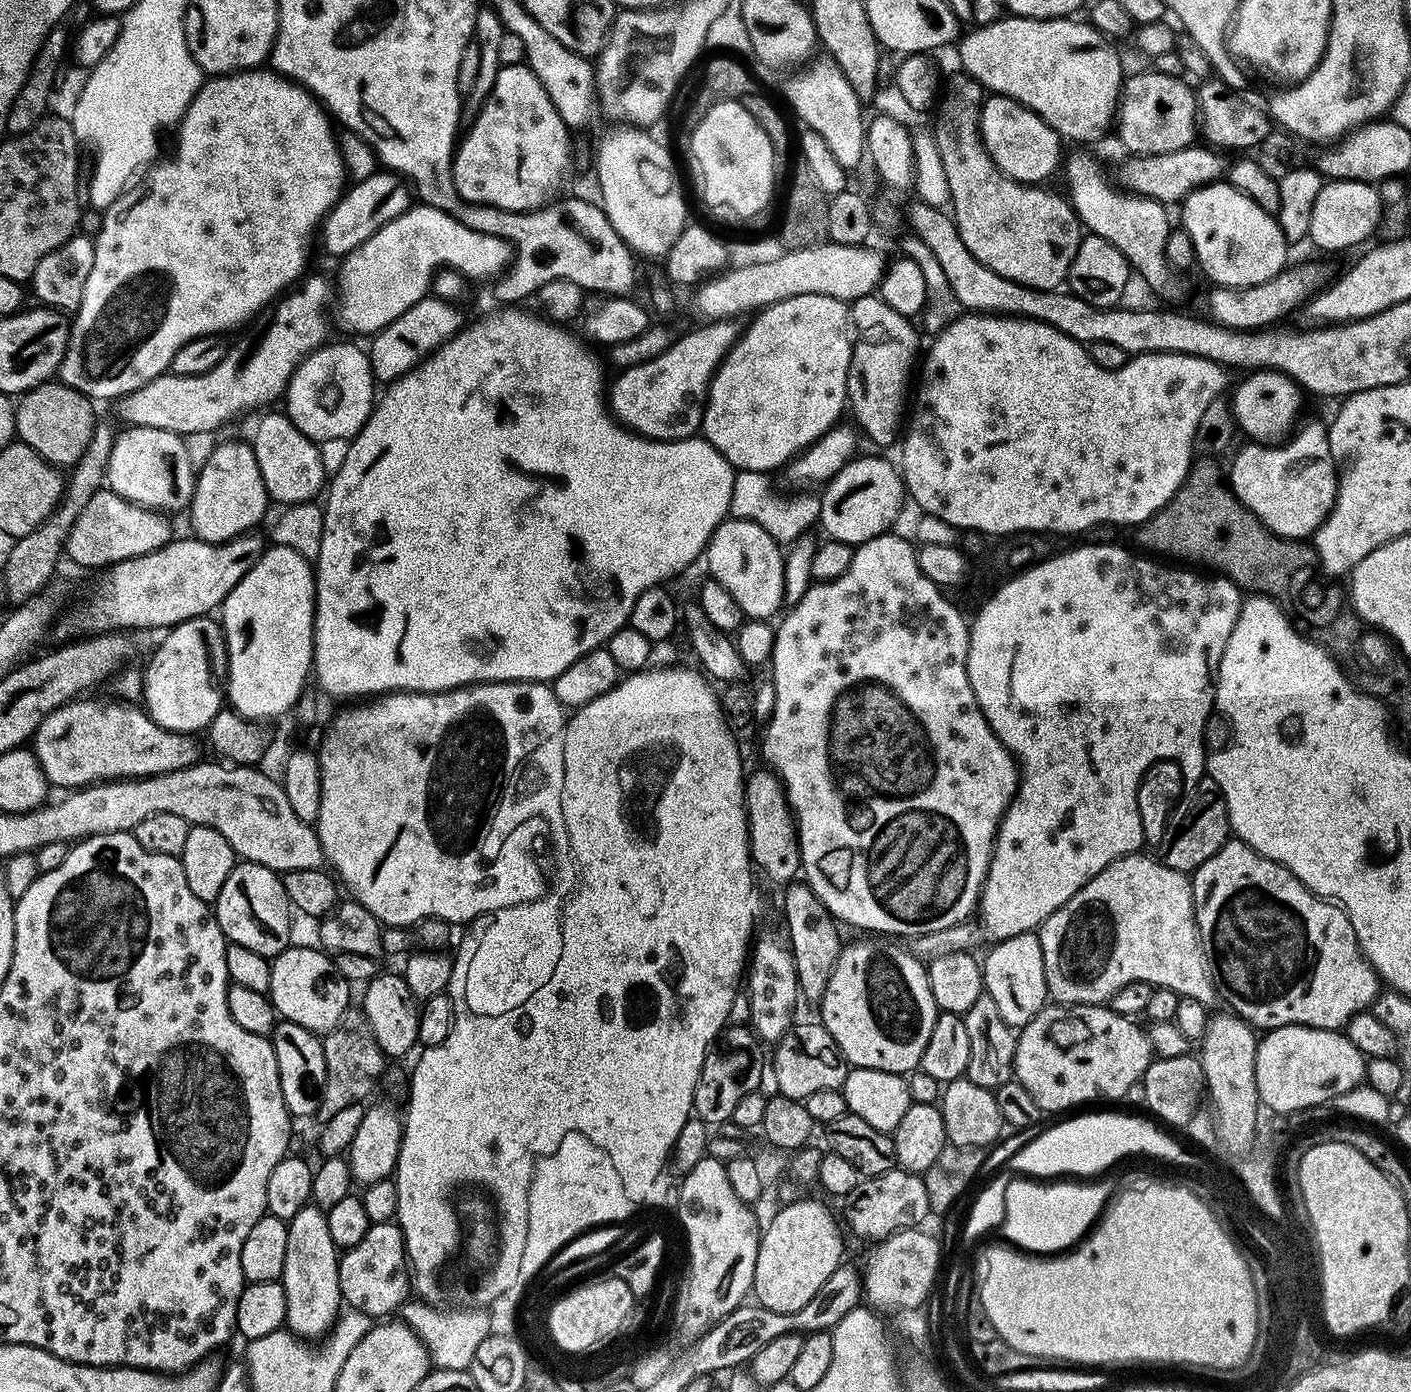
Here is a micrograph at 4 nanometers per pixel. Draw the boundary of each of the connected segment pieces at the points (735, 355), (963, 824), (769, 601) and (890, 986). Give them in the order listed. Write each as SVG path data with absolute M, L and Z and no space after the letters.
M802 294L804 300L796 297L786 298L785 301L778 301L763 310L757 311L751 317L750 323L745 327L740 339L730 349L728 355L720 361L716 375L712 378L712 383L708 386L708 398L704 405L704 413L708 415L708 430L703 433L703 439L718 449L732 465L733 469L745 472L771 473L771 468L787 465L789 461L800 455L805 448L809 448L814 441L819 440L829 432L831 428L837 427L840 415L845 414L848 403L848 371L851 366L851 354L853 337L848 337L850 333L849 305L840 300L828 297L826 300L816 300L818 294Z
M885 534L885 535L882 535L882 536L875 536L875 538L873 538L873 539L872 539L872 540L868 540L868 541L866 541L866 542L865 542L865 544L861 544L861 545L859 545L859 547L857 547L857 548L856 548L856 549L855 549L855 551L853 551L853 553L852 553L852 561L851 561L851 562L850 562L850 566L849 566L849 567L848 567L848 568L847 568L847 569L846 569L846 571L845 571L845 572L844 572L844 573L842 573L842 575L840 575L840 576L839 576L839 577L838 577L838 578L834 578L834 579L833 579L833 580L822 580L822 581L819 581L819 582L816 582L816 583L813 583L813 584L812 584L812 585L811 585L811 586L812 586L812 587L813 587L813 588L808 588L808 589L806 589L806 590L805 590L805 592L804 592L804 597L802 597L802 598L801 598L801 600L800 600L800 601L798 601L798 602L797 602L797 604L796 604L796 605L794 605L794 606L793 606L793 608L792 608L792 613L790 613L790 614L789 614L789 616L788 616L788 617L786 617L786 618L785 618L785 620L784 620L784 621L782 621L782 622L781 622L781 624L780 624L780 628L779 628L779 624L778 624L778 627L777 627L777 628L776 628L776 629L775 629L775 633L776 633L776 641L775 641L775 642L774 642L774 646L773 646L773 647L772 647L772 658L771 658L771 661L770 661L770 675L771 675L771 677L772 677L772 682L773 682L773 686L774 686L774 690L775 690L775 691L776 691L776 697L775 697L775 698L774 698L774 712L773 712L773 714L772 714L772 716L771 716L771 718L769 718L769 720L768 720L768 722L767 722L767 723L765 723L765 724L764 724L764 725L763 725L763 728L762 728L762 730L764 730L764 760L765 760L765 762L766 762L766 763L768 763L768 764L769 764L769 765L768 765L768 764L765 764L765 765L767 765L767 767L768 767L768 768L769 768L769 769L771 769L771 771L772 771L772 772L773 772L773 773L775 773L775 775L776 775L776 776L777 776L777 777L778 777L778 779L779 779L779 781L780 781L780 783L781 783L781 785L782 785L782 787L783 787L783 789L784 789L784 794L785 794L785 797L786 797L786 799L787 799L787 801L788 801L788 806L789 806L789 809L791 809L791 811L792 811L792 812L793 812L793 813L794 813L794 827L795 827L795 829L796 829L796 839L797 839L797 841L798 841L798 847L799 847L799 850L800 850L800 872L801 872L801 873L802 873L802 880L803 880L803 883L805 883L805 884L808 884L808 885L809 885L809 886L810 886L810 890L814 890L814 894L818 894L818 898L819 898L819 899L820 899L820 901L821 901L821 902L822 902L822 903L823 903L823 904L824 904L824 905L826 905L826 906L827 906L827 908L828 908L828 913L830 913L830 914L831 914L831 916L832 916L832 917L834 917L834 918L835 918L835 919L836 919L836 920L837 920L837 921L840 921L840 920L845 920L845 922L846 922L846 923L848 923L848 924L853 924L853 926L854 926L854 927L856 927L856 928L865 928L865 930L866 930L866 931L868 931L868 934L876 934L876 933L872 933L872 932L885 932L885 934L886 934L886 935L888 935L888 936L908 936L908 937L907 937L907 938L915 938L915 937L918 937L918 936L925 936L925 935L926 935L926 934L930 934L930 933L931 933L931 932L937 932L937 931L938 931L938 930L946 930L946 926L954 926L954 925L955 925L955 924L962 924L962 923L965 923L965 921L967 921L967 920L968 920L968 919L969 919L969 917L971 917L971 916L968 916L968 915L970 915L970 914L971 914L971 912L972 912L972 915L973 915L973 913L975 913L975 912L976 912L976 911L977 911L977 908L978 908L978 905L979 905L979 903L980 903L980 891L982 891L982 889L984 889L984 879L985 879L985 878L986 878L986 874L987 874L987 873L988 873L988 864L989 864L989 863L990 863L990 861L992 861L992 846L993 846L993 844L995 844L995 843L996 843L996 830L997 830L997 828L999 828L999 827L1000 827L1000 820L1001 820L1001 819L1002 819L1002 817L1003 817L1003 816L1004 816L1004 812L1005 812L1005 811L1006 811L1006 810L1007 810L1007 809L1008 809L1008 804L1009 804L1009 802L1010 802L1010 801L1011 801L1011 800L1012 800L1012 797L1013 797L1013 796L1015 796L1015 794L1016 794L1016 786L1017 786L1017 783L1018 783L1018 765L1017 765L1017 763L1016 763L1016 761L1015 761L1015 759L1014 759L1014 757L1013 757L1013 755L1012 755L1012 753L1011 753L1011 752L1007 752L1007 751L1006 751L1006 749L1004 749L1004 747L1003 747L1003 746L1002 746L1002 742L1001 742L1001 741L1000 741L1000 739L998 739L998 738L997 738L997 736L996 736L996 735L995 735L995 734L994 734L994 733L993 733L993 732L992 732L992 728L991 728L991 727L990 727L990 725L988 725L988 723L987 723L987 722L986 722L986 718L985 718L985 717L984 717L984 715L983 715L983 714L982 714L982 710L981 710L981 709L980 709L980 707L979 707L979 706L978 706L978 702L977 702L977 701L976 701L976 699L975 699L975 698L974 698L974 690L973 690L973 689L972 689L972 687L971 687L971 686L970 686L970 678L969 678L969 677L968 677L968 633L969 633L969 631L970 631L970 624L969 624L969 621L968 621L968 620L967 620L967 619L966 619L966 620L965 620L965 621L964 621L964 616L963 616L963 614L962 614L962 613L960 613L960 612L959 612L959 610L958 610L958 609L956 609L956 608L955 608L955 606L954 606L954 605L952 605L952 604L951 604L951 602L950 602L950 601L948 601L948 600L947 600L947 598L946 598L946 597L944 597L944 596L943 596L943 594L942 594L942 593L940 593L940 592L943 592L943 591L942 591L942 588L941 588L941 585L939 585L939 584L936 584L936 583L934 583L934 581L933 581L933 580L931 580L931 579L930 579L930 578L926 578L926 574L922 574L922 570L921 570L921 569L920 569L920 563L918 563L918 562L917 562L917 561L916 561L916 553L917 553L917 549L916 549L916 548L915 548L915 547L913 547L913 548L912 548L912 547L913 547L913 545L912 545L912 544L911 544L911 543L909 543L909 541L907 541L907 540L903 540L903 539L902 539L902 538L900 538L900 537L898 537L898 536L896 536L896 535L893 535L893 534Z
M725 518L714 530L706 549L707 575L730 590L745 617L768 620L784 600L784 556L780 552L781 545L762 526L749 520Z
M868 938L865 944L848 944L841 947L838 954L838 962L834 962L834 970L830 974L830 982L826 982L824 997L818 1002L820 1008L819 1023L832 1035L834 1042L839 1046L841 1054L848 1061L852 1068L869 1068L870 1070L886 1070L887 1072L899 1072L901 1074L911 1074L920 1067L922 1050L926 1050L926 1042L930 1042L930 1030L934 1030L936 1021L937 1006L934 1002L934 994L930 990L928 981L928 969L925 961L921 957L912 955L911 951L900 948L883 948L880 944L875 944L875 939Z

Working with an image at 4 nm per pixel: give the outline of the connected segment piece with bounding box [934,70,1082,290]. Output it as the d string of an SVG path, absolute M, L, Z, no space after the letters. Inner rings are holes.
M960 70L957 73L957 76L949 78L948 93L943 93L938 104L940 113L936 116L936 146L934 144L934 152L940 157L942 170L948 180L950 208L954 213L956 232L962 238L966 250L970 250L978 262L996 274L1002 274L1002 278L1018 282L1027 288L1059 289L1067 281L1074 254L1078 254L1082 239L1080 217L1063 195L1060 197L1058 193L1044 188L1048 186L1029 186L1011 180L996 167L980 134L980 110L986 96L985 89L967 72Z

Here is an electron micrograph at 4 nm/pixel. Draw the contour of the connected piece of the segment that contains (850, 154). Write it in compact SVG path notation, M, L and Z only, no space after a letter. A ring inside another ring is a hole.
M831 58L823 59L813 59L803 70L793 71L789 75L793 76L784 84L784 92L793 110L804 119L803 127L813 128L822 134L822 138L826 138L826 146L830 146L830 154L838 158L845 170L852 170L866 156L866 116L864 118L864 112L860 109L863 108L862 101L858 94L854 94L850 82L846 82L840 67Z

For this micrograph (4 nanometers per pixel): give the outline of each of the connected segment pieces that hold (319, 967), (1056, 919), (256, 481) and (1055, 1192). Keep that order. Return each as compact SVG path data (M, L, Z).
M289 946L271 961L270 986L267 995L283 1019L310 1032L327 1034L340 1025L344 1013L349 1011L348 991L350 985L336 969L335 959L327 951L316 948Z
M1144 855L1123 856L1110 862L1110 866L1106 866L1106 870L1102 870L1102 874L1090 878L1090 882L1086 882L1086 886L1082 886L1082 890L1078 890L1078 894L1074 894L1074 898L1070 898L1070 902L1066 902L1058 910L1054 910L1054 914L1050 914L1050 918L1046 918L1040 925L1038 935L1042 942L1042 962L1046 966L1046 986L1049 997L1055 1003L1107 1005L1113 994L1122 990L1122 986L1126 986L1130 982L1146 982L1156 988L1169 988L1177 996L1194 998L1194 1002L1202 1002L1205 1006L1217 1003L1216 987L1212 984L1212 979L1206 970L1206 962L1200 949L1200 936L1196 932L1196 912L1192 909L1191 879L1183 872L1170 870L1170 866L1161 864L1159 859L1152 857L1151 860L1150 857Z
M228 440L209 454L204 465L199 465L190 505L195 539L224 544L236 536L251 533L255 529L252 527L263 518L268 504L270 497L262 482L262 470L258 470L258 458L254 458L251 443Z
M1012 1178L1008 1185L1003 1185L1004 1220L1001 1221L998 1232L1005 1236L1005 1241L1024 1240L1018 1244L1019 1251L1025 1254L1040 1256L1040 1248L1058 1248L1060 1240L1070 1242L1070 1238L1082 1234L1094 1234L1104 1216L1096 1216L1096 1192L1088 1192L1088 1182L1037 1182L1032 1178Z

